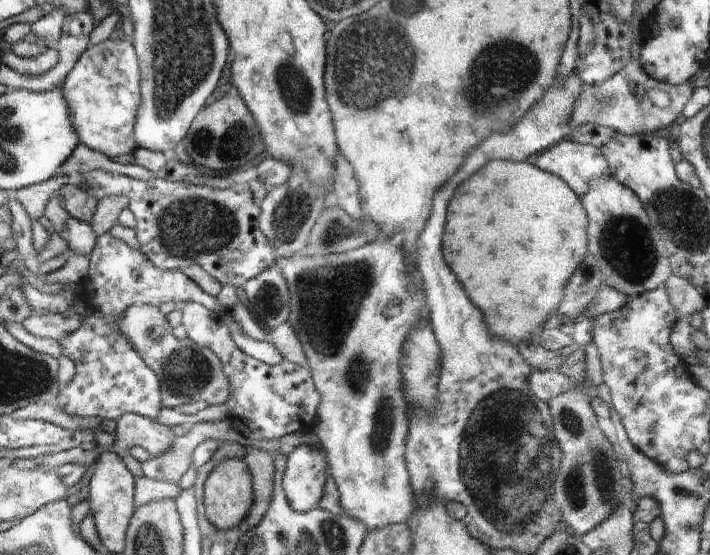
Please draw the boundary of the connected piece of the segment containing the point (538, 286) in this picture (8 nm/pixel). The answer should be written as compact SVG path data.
M491 160L455 190L447 206L443 259L474 306L482 311L491 334L518 348L532 341L532 332L552 321L572 273L588 254L587 212L562 178L527 161Z

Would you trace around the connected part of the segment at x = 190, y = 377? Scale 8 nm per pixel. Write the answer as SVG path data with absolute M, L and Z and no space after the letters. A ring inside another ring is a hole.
M132 305L129 306L128 309L125 310L125 313L122 314L121 318L121 324L119 326L119 329L121 330L121 333L131 342L131 345L134 347L134 350L140 355L140 358L146 363L146 366L149 366L158 377L159 385L161 388L161 397L164 407L172 407L172 408L178 408L178 406L184 406L184 404L188 403L194 403L194 402L200 402L200 400L204 400L204 402L208 402L209 405L215 405L215 404L222 404L226 402L226 399L229 397L230 391L229 391L229 380L226 378L226 375L224 374L220 359L218 356L214 354L213 350L207 349L203 346L198 346L194 341L191 341L188 337L179 340L174 336L172 333L173 328L170 326L170 323L167 321L167 316L163 315L160 309L157 306L154 305Z

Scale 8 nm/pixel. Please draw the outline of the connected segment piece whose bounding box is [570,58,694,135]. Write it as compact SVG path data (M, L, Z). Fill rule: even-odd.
M631 58L610 80L599 85L585 85L580 91L570 117L571 128L592 123L612 129L623 135L652 133L672 124L690 100L694 86L692 83L673 85L649 77L640 67L639 60Z

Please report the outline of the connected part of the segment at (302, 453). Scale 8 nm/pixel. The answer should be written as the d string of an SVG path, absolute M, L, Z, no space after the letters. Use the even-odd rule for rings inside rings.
M298 445L287 455L281 480L289 505L298 512L313 509L322 498L327 476L325 454L309 445Z

